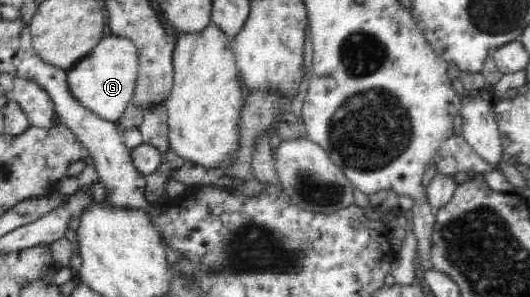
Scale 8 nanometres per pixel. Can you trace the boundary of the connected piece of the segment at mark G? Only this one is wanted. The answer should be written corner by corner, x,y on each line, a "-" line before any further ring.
107,32
83,61
68,71
70,94
86,110
109,122
119,117
131,104
139,75
139,58
135,46
126,38

